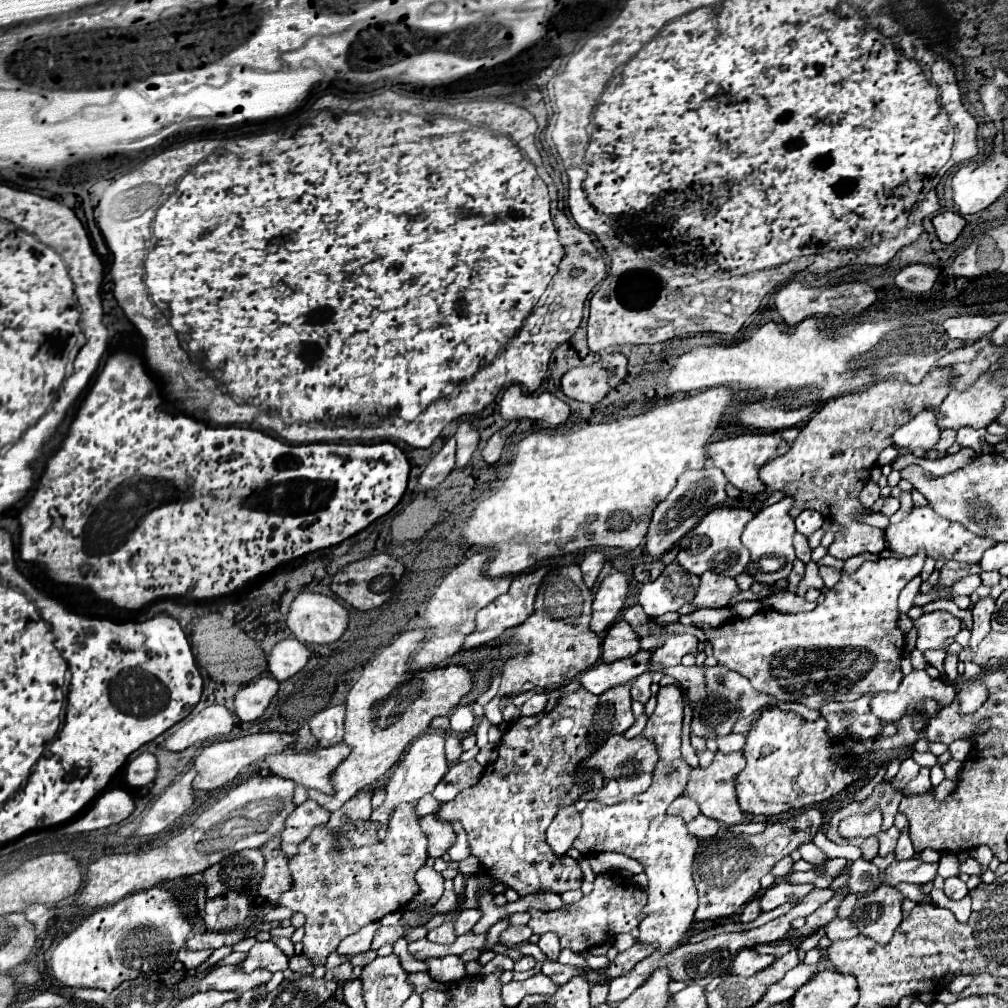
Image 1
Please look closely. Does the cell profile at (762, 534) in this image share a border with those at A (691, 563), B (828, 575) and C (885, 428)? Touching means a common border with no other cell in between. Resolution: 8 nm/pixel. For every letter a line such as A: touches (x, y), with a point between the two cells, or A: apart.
A: touches (743, 544)
B: apart
C: touches (790, 507)

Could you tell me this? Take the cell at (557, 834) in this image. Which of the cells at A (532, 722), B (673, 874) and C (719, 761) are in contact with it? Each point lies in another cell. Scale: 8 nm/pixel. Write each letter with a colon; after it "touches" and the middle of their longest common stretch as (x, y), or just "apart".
A: touches (547, 828)
B: touches (579, 830)
C: apart

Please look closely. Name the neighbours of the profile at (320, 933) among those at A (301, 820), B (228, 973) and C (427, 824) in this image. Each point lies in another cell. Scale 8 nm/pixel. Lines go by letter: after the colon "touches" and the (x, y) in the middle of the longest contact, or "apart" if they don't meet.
A: touches (304, 838)
B: apart
C: touches (425, 835)

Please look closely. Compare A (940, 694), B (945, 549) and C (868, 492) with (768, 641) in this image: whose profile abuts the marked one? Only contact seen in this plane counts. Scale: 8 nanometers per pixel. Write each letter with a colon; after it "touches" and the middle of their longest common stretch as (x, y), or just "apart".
A: touches (889, 691)
B: touches (917, 552)
C: apart

